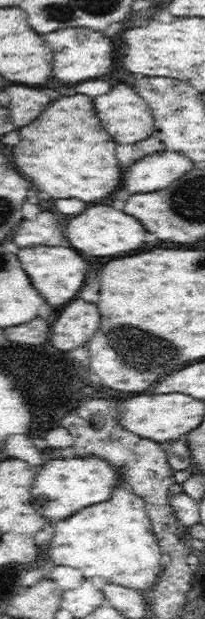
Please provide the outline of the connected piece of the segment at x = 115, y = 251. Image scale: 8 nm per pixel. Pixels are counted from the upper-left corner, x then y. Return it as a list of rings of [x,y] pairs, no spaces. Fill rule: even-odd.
[[[97,205],[97,207],[89,207],[87,211],[83,211],[81,215],[73,217],[67,225],[67,237],[71,241],[71,245],[79,251],[85,251],[89,255],[95,257],[105,257],[105,255],[127,255],[129,251],[137,249],[139,245],[143,245],[145,241],[145,227],[131,215],[117,211],[117,209],[109,209],[107,205]]]

